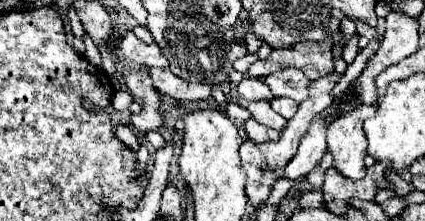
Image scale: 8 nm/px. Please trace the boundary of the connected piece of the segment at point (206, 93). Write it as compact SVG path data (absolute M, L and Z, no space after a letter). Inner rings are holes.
M151 68L151 80L159 94L175 98L175 100L209 100L211 98L211 86L205 84L193 84L183 78L177 78L171 74L169 68Z

